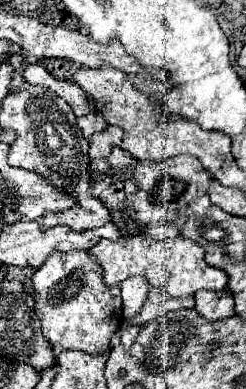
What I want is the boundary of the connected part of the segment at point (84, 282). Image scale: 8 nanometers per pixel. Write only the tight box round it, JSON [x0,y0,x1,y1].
[32,251,122,353]

